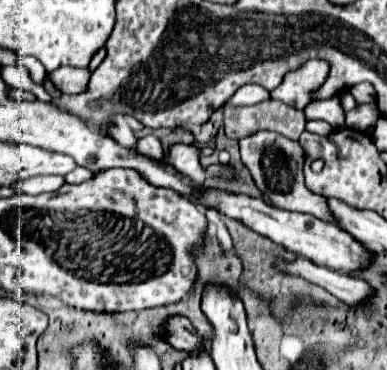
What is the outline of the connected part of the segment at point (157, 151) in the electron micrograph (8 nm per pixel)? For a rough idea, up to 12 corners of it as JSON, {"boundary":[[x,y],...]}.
{"boundary":[[154,135],[142,137],[146,141],[142,153],[160,159],[162,145]]}

